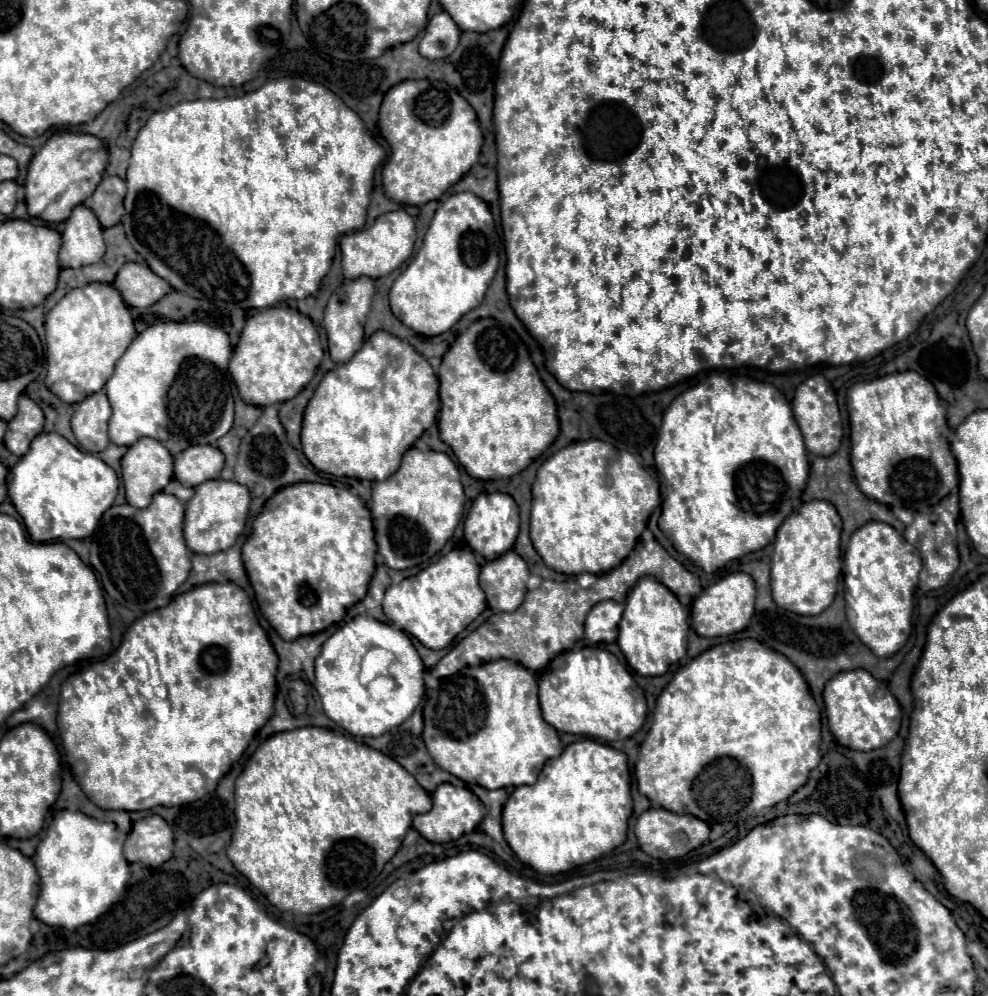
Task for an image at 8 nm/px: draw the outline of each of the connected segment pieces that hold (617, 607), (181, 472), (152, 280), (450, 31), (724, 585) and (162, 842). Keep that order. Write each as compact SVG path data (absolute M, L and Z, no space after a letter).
M600 601L586 617L584 635L590 643L614 643L618 637L618 621L624 611L624 603Z
M188 447L174 457L174 477L184 487L196 487L204 481L218 479L224 467L224 455L218 447Z
M126 263L116 275L114 287L130 307L150 307L172 291L166 279L158 277L146 263Z
M442 11L436 13L426 27L426 33L420 41L420 55L426 59L444 59L458 47L460 29L452 17Z
M730 573L728 577L706 587L692 603L692 627L700 637L724 637L750 625L756 603L756 583L748 573Z
M150 815L132 825L132 831L124 843L124 857L128 863L144 863L148 867L160 867L172 857L174 833L160 815Z

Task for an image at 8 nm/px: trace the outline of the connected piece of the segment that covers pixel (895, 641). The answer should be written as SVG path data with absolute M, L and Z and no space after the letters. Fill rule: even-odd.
M870 521L864 527L856 529L844 555L864 557L862 563L852 563L852 567L858 567L856 577L862 583L862 589L856 589L856 593L850 593L852 589L846 589L848 623L856 631L860 641L874 651L874 655L890 657L898 649L902 649L912 631L910 617L914 607L914 589L922 571L922 559L918 551L894 527L880 521ZM880 555L888 555L888 567L884 563L884 557Z

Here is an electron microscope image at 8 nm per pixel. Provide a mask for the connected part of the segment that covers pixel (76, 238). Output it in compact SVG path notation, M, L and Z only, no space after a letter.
M80 205L66 221L62 231L60 267L84 267L98 263L106 253L102 225L94 211Z

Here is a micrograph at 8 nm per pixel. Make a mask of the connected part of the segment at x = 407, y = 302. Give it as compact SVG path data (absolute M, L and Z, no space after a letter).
M474 193L450 195L436 209L416 257L390 289L392 313L418 335L446 333L462 315L482 303L498 259L498 235L488 205Z

